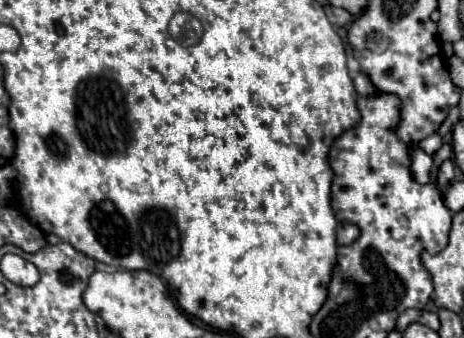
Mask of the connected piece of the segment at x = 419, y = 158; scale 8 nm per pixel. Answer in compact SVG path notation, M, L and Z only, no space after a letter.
M412 146L410 148L410 170L412 170L412 178L418 184L428 184L430 182L430 166L432 166L432 158L420 148L420 146Z

